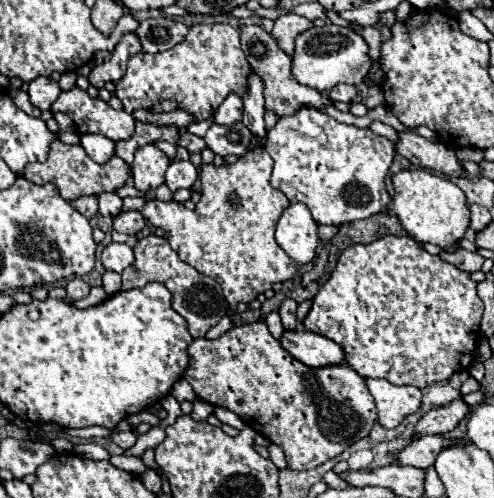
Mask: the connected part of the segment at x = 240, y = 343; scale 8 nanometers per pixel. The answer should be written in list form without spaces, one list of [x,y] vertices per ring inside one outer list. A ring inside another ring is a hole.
[[[263,322],[233,326],[217,340],[197,338],[189,344],[187,352],[189,368],[183,378],[193,386],[195,394],[213,406],[223,406],[235,412],[249,428],[281,446],[291,470],[311,470],[325,464],[357,440],[365,438],[377,422],[373,396],[369,394],[365,380],[353,368],[347,364],[309,368],[299,360],[293,360],[293,356],[281,348],[281,342],[271,336]]]

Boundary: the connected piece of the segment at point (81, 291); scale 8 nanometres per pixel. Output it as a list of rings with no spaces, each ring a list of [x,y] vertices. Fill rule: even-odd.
[[[73,278],[73,280],[69,280],[67,282],[67,294],[69,294],[69,298],[71,300],[79,300],[79,298],[85,298],[85,296],[89,296],[89,284],[87,282],[83,282],[81,278]]]

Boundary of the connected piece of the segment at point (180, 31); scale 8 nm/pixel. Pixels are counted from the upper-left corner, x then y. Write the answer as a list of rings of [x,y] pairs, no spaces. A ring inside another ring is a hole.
[[[159,16],[159,18],[143,20],[135,30],[135,34],[143,46],[143,52],[157,54],[183,42],[187,36],[187,30],[189,28],[183,22]]]

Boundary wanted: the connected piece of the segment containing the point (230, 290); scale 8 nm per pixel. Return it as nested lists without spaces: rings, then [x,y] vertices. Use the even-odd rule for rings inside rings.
[[[259,146],[249,150],[231,166],[215,168],[213,164],[203,164],[201,166],[201,200],[195,204],[193,210],[186,209],[173,200],[163,202],[157,198],[149,200],[145,208],[141,210],[141,214],[145,216],[149,224],[165,232],[169,246],[179,254],[183,262],[197,268],[201,274],[215,278],[221,284],[223,296],[231,308],[235,308],[239,302],[255,300],[257,294],[271,290],[275,282],[289,280],[297,270],[295,260],[289,258],[275,242],[275,226],[283,210],[289,206],[289,200],[283,192],[277,192],[275,188],[271,188],[269,184],[271,170],[273,170],[273,160],[265,152],[265,148]]]

